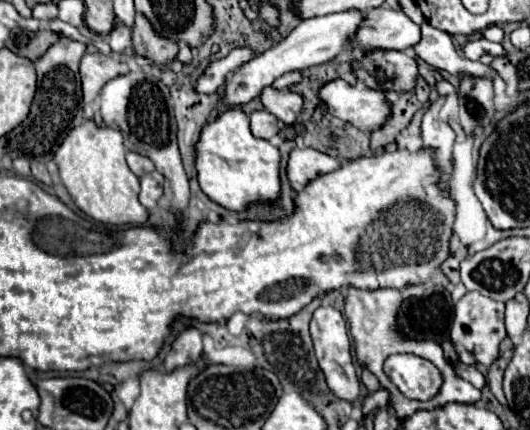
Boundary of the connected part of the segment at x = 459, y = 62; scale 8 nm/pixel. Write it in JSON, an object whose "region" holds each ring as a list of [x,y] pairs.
{"region":[[[429,22],[421,24],[421,40],[413,46],[415,54],[425,60],[435,70],[445,70],[449,74],[471,74],[471,76],[493,76],[495,72],[481,64],[467,60],[457,54],[451,36],[443,30],[433,28]]]}

